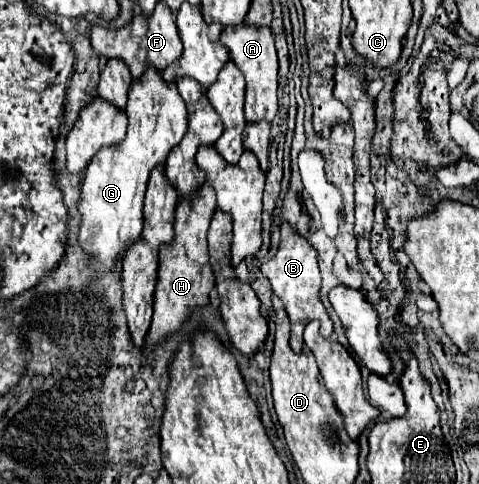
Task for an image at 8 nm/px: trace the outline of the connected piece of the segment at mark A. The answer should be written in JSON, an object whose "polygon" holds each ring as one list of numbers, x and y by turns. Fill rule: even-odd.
{"polygon":[[238,25,238,29,222,29,220,35,222,45,228,47,230,59,238,65,246,79,246,105,244,117,248,123,268,121,272,123,278,111,278,57,274,49,274,39,270,27,266,29,250,29,250,25]]}

